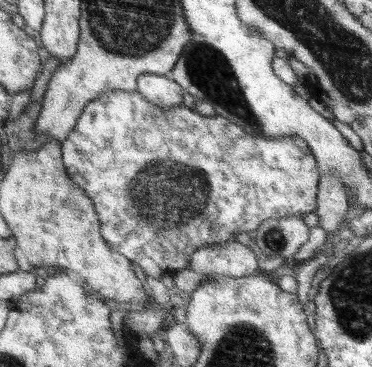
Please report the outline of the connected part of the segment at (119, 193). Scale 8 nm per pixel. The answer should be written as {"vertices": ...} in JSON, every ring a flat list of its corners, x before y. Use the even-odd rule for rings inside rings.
{"vertices":[[138,91,104,92,86,104,77,126,61,143,61,152,65,170,70,177,76,177,78,187,90,195,94,203,94,211,100,219,99,232,108,247,127,257,139,273,156,280,164,273,172,275,188,267,189,258,201,247,237,239,236,233,255,231,268,219,304,217,317,209,320,175,304,139,297,135,276,139,246,135,220,115,202,117,180,106,160,108,146,102]]}

